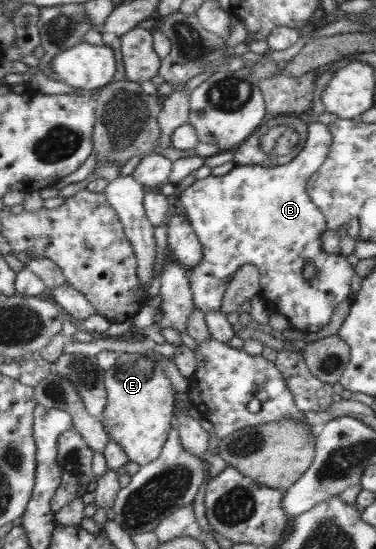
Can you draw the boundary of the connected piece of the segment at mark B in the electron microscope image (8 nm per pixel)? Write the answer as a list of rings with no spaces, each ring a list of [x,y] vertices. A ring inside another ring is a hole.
[[[313,122],[308,124],[307,126],[307,141],[305,144],[298,148],[298,155],[294,157],[292,160],[287,161],[286,164],[278,165],[275,167],[265,167],[260,165],[252,164],[244,164],[244,165],[235,165],[234,168],[223,176],[213,176],[209,175],[204,179],[196,179],[195,182],[190,184],[184,192],[181,192],[181,197],[179,199],[180,204],[182,205],[182,210],[185,211],[185,215],[190,219],[190,225],[194,227],[194,232],[198,235],[198,239],[200,239],[200,243],[202,243],[202,262],[198,262],[198,266],[194,266],[189,271],[189,281],[190,288],[193,294],[193,304],[195,308],[202,311],[205,315],[210,314],[210,312],[218,312],[221,310],[222,299],[224,298],[224,291],[228,286],[228,282],[233,277],[233,274],[238,270],[238,267],[242,266],[242,264],[254,264],[254,266],[258,267],[258,271],[260,271],[260,298],[269,298],[274,302],[274,310],[276,312],[283,315],[287,318],[289,324],[295,329],[299,330],[303,333],[316,332],[321,328],[324,328],[332,318],[332,314],[335,312],[335,308],[341,303],[344,302],[348,298],[348,296],[353,295],[350,287],[350,282],[352,282],[352,276],[355,274],[354,266],[350,265],[346,261],[346,258],[343,255],[330,254],[326,252],[322,248],[322,233],[327,229],[326,219],[322,211],[316,206],[310,196],[306,191],[306,184],[308,184],[308,180],[320,166],[326,160],[328,153],[330,152],[332,146],[332,134],[330,134],[330,130],[328,130],[328,126],[320,123]],[[306,264],[312,264],[314,268],[318,269],[321,277],[317,280],[313,280],[308,282],[306,278],[302,274],[304,274],[304,266]]]

